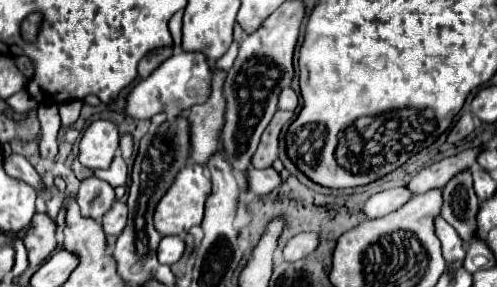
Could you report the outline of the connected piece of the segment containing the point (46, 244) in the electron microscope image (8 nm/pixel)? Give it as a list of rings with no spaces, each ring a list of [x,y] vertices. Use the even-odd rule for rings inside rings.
[[[35,213],[33,227],[23,239],[29,255],[29,267],[39,267],[55,251],[55,221],[47,213]]]

